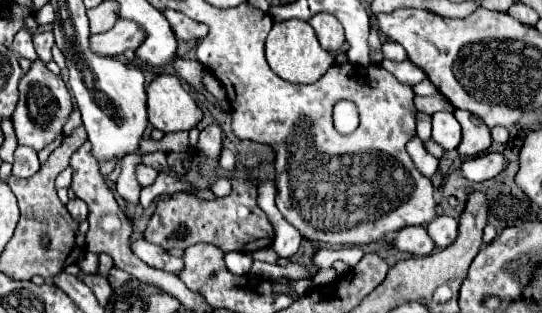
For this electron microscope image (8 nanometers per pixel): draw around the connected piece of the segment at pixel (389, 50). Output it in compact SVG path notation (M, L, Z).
M385 40L385 42L383 42L383 54L385 54L385 58L397 60L397 62L401 62L401 60L407 58L403 46L399 46L399 44L393 42L393 40Z

